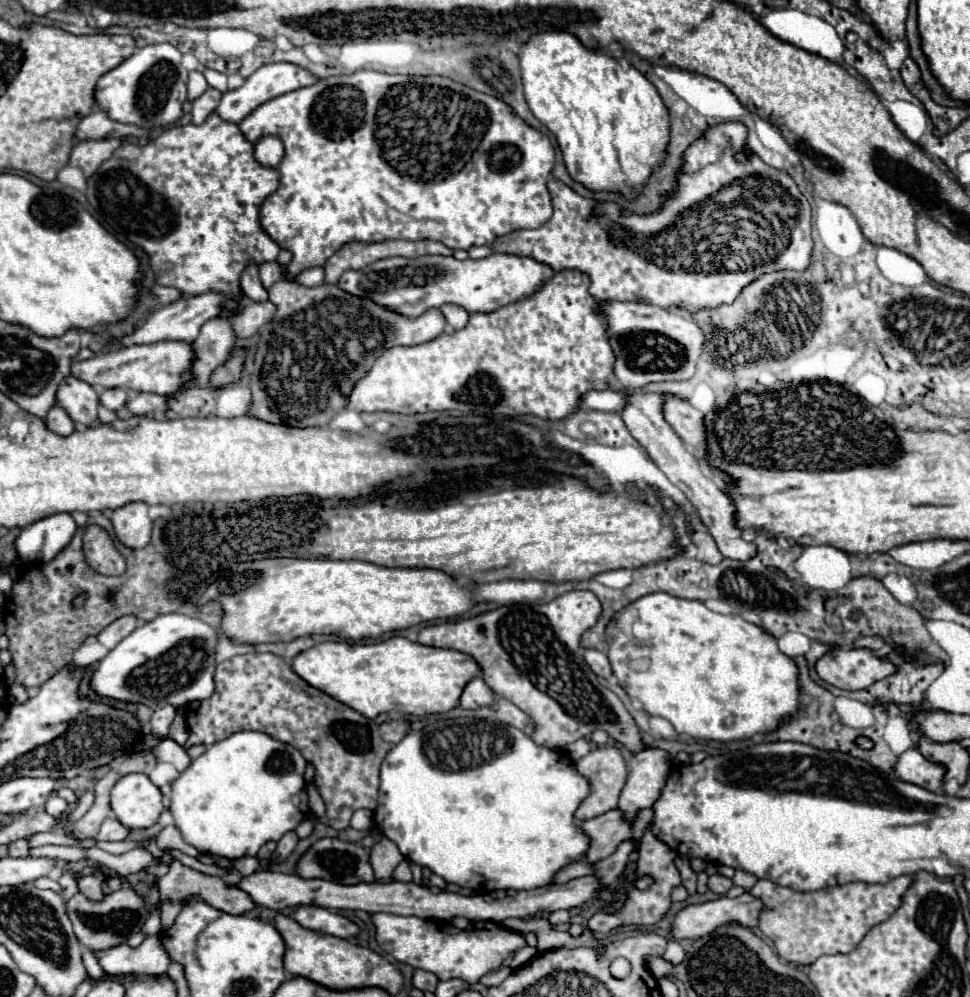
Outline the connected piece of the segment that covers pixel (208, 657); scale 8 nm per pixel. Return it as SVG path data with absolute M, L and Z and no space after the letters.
M181 613L159 615L137 627L115 649L111 649L99 661L89 685L101 697L123 703L143 703L147 707L181 707L197 699L207 699L215 689L213 671L217 637L219 631L201 619Z

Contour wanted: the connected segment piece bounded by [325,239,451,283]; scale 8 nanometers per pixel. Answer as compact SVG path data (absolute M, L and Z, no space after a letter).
M387 239L381 243L345 243L325 263L325 283L337 283L345 271L359 271L369 263L387 257L423 257L423 255L451 255L451 249L439 241L405 241Z

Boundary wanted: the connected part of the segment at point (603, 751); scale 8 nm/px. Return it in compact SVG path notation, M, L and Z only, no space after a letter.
M597 747L589 755L579 759L575 763L575 767L577 767L579 775L589 779L589 787L591 787L589 795L577 807L575 819L585 821L585 819L593 819L597 815L603 815L603 813L607 813L611 809L617 809L619 793L621 793L621 789L625 787L625 781L627 781L627 763L625 763L625 757L621 755L621 751L615 749L615 747Z

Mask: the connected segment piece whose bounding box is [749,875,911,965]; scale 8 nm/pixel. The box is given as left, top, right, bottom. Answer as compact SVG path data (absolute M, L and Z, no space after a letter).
M903 875L885 885L847 883L821 891L797 893L789 887L781 887L767 879L759 879L749 893L759 897L767 907L767 911L761 913L759 929L765 937L773 941L779 957L787 963L811 965L821 955L853 951L871 927L887 921L895 913L895 909L901 905L901 897L907 891L909 883L911 877Z

